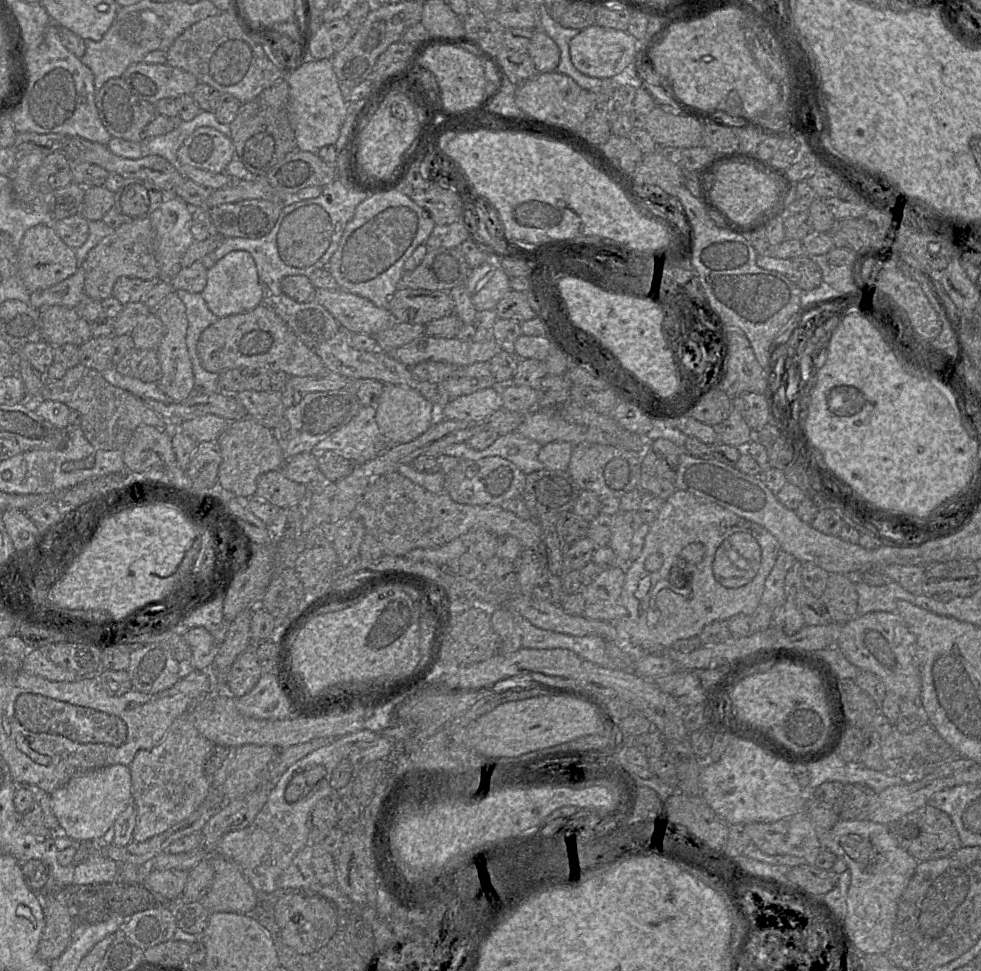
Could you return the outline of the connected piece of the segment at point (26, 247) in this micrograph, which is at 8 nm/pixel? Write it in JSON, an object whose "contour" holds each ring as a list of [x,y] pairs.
{"contour":[[[38,224],[24,233],[18,249],[18,266],[21,282],[33,293],[50,288],[72,276],[78,269],[78,262],[75,249],[65,244],[52,225]]]}

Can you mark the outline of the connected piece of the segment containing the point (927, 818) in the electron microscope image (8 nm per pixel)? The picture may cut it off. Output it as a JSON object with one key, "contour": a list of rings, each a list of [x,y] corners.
{"contour":[[[929,803],[889,823],[887,828],[897,843],[918,862],[951,856],[962,847],[958,831],[949,815]]]}

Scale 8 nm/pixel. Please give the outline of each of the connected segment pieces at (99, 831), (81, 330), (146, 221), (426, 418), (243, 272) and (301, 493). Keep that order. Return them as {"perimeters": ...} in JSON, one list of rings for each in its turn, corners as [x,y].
{"perimeters":[[[[122,764],[76,775],[50,794],[61,832],[77,841],[107,841],[117,817],[132,801],[131,786],[130,768]]],[[[54,305],[39,311],[43,340],[52,346],[67,343],[80,346],[92,337],[89,322],[81,317],[74,307]]],[[[149,217],[122,223],[114,233],[104,237],[87,254],[80,266],[84,270],[86,296],[101,301],[112,296],[115,282],[120,277],[150,280],[159,277],[159,267],[153,247],[153,230]]],[[[384,384],[375,409],[375,419],[381,434],[388,441],[388,448],[416,439],[438,418],[437,407],[431,401],[414,389],[394,384]]],[[[231,251],[207,270],[207,283],[201,292],[210,311],[218,318],[250,311],[263,302],[263,284],[250,253]]],[[[272,470],[257,479],[255,496],[281,509],[295,508],[305,498],[307,486],[288,479],[281,470]]]]}

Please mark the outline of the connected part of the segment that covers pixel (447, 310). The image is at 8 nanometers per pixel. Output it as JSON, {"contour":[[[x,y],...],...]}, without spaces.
{"contour":[[[399,287],[389,302],[393,321],[426,325],[428,322],[455,314],[455,303],[449,292]]]}

